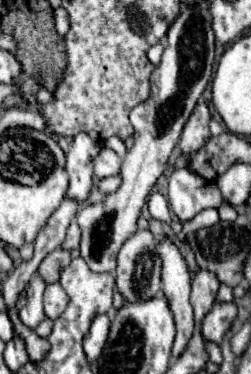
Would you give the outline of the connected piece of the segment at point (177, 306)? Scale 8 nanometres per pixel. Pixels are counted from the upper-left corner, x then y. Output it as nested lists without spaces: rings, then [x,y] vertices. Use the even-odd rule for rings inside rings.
[[[162,238],[156,246],[156,254],[162,260],[162,292],[168,300],[168,306],[174,316],[176,324],[176,338],[172,346],[172,356],[178,358],[180,352],[186,348],[188,340],[192,338],[194,316],[190,306],[190,270],[188,262],[172,242],[172,238]]]

